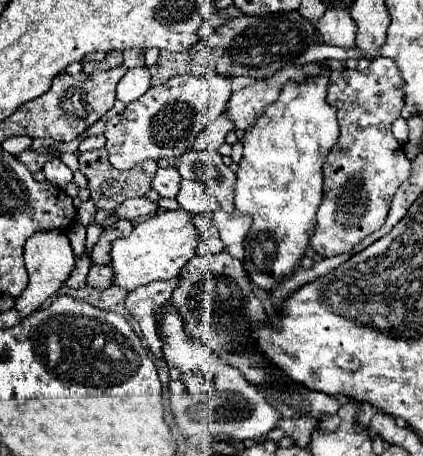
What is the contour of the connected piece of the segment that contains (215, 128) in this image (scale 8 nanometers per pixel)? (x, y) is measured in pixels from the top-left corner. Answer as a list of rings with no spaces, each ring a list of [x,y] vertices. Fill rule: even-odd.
[[[220,115],[220,119],[210,123],[202,131],[200,139],[196,139],[196,143],[192,145],[192,151],[212,151],[212,153],[216,153],[224,145],[224,137],[230,129],[232,129],[232,123],[228,123],[226,115]]]

